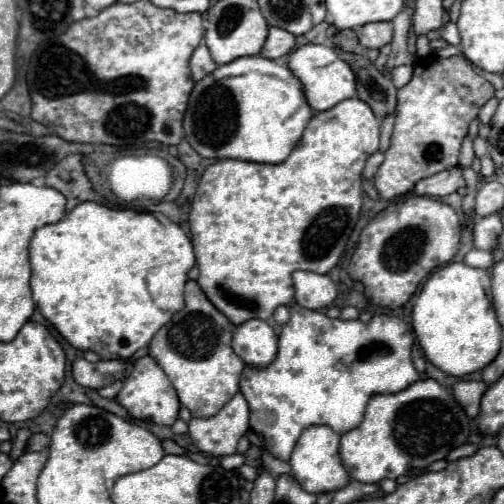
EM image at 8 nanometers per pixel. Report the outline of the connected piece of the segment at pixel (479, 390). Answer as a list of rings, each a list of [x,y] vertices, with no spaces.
[[[457,380],[451,390],[453,390],[453,396],[459,402],[459,406],[465,410],[465,414],[475,418],[479,412],[479,400],[481,400],[481,394],[485,392],[485,388],[487,388],[485,382]]]

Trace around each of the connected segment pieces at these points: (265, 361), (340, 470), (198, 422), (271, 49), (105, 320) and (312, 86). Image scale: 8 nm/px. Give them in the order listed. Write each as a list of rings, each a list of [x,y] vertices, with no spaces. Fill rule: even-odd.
[[[253,318],[235,326],[233,350],[245,364],[253,368],[267,368],[277,356],[277,336],[265,320]]]
[[[309,426],[303,430],[301,438],[295,444],[295,450],[289,458],[291,472],[295,480],[313,494],[333,492],[343,488],[349,482],[349,474],[345,472],[341,458],[339,458],[339,434],[333,432],[329,426]]]
[[[237,392],[215,416],[191,418],[189,436],[193,444],[211,456],[227,456],[237,452],[239,438],[249,430],[249,408],[241,392]]]
[[[269,28],[269,36],[267,36],[267,42],[261,50],[261,56],[265,58],[285,58],[293,48],[295,48],[295,36],[285,32],[283,28]]]
[[[81,202],[75,206],[63,220],[39,228],[33,238],[31,238],[31,268],[33,268],[33,278],[31,278],[31,290],[33,290],[33,300],[39,308],[39,312],[57,328],[57,332],[75,348],[79,350],[93,350],[101,360],[125,360],[139,348],[147,346],[151,338],[159,332],[161,326],[165,326],[175,312],[183,308],[183,288],[187,282],[187,272],[195,266],[195,256],[193,256],[193,244],[187,238],[187,234],[181,230],[179,224],[171,222],[163,214],[153,212],[137,211],[134,209],[121,209],[101,206],[97,202]]]
[[[305,44],[301,48],[295,48],[289,54],[289,68],[303,82],[307,102],[317,112],[329,110],[341,100],[357,96],[355,74],[351,66],[341,58],[341,52],[337,52],[337,48],[331,48],[325,44]]]

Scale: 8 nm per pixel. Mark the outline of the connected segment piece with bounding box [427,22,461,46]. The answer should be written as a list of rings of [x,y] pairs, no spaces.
[[[447,22],[441,30],[433,30],[433,32],[429,32],[427,34],[427,38],[429,40],[433,40],[433,38],[441,38],[441,40],[445,40],[447,44],[453,44],[453,46],[459,46],[459,32],[457,32],[457,26],[453,24],[453,22]]]

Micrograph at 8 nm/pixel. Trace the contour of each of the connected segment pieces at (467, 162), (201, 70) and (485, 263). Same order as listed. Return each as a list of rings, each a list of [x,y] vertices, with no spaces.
[[[465,136],[463,144],[461,144],[461,154],[459,154],[459,166],[461,168],[467,168],[471,166],[471,158],[473,158],[473,138],[471,136]]]
[[[205,44],[197,46],[197,50],[195,50],[193,56],[191,56],[191,76],[193,76],[193,80],[195,80],[195,82],[203,80],[203,78],[205,78],[209,72],[213,72],[215,68],[217,68],[217,64],[211,60],[211,54],[209,54],[207,46],[205,46]]]
[[[471,250],[471,252],[465,254],[463,262],[465,262],[467,266],[487,270],[487,268],[493,266],[493,254],[491,254],[489,250]]]

